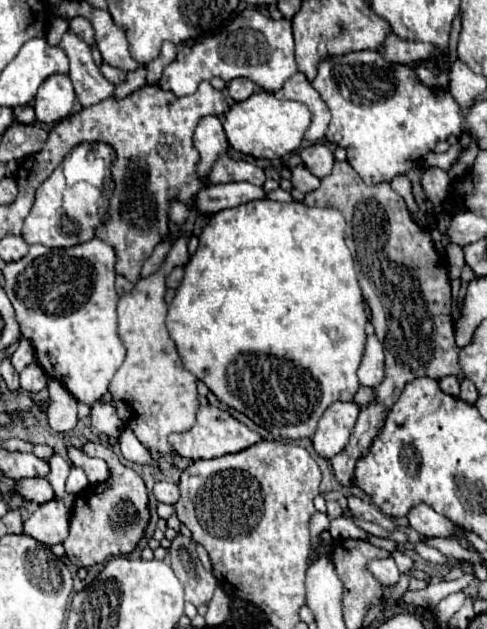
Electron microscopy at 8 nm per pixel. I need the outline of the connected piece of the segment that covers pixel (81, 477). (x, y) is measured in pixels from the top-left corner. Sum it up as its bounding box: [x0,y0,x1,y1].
[66,469,88,493]

